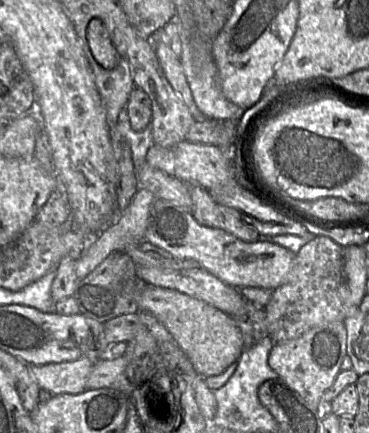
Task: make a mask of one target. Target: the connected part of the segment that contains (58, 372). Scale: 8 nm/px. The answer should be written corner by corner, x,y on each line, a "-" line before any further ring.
82,358
74,361
29,366
40,389
53,395
80,394
87,390
88,376
98,359

